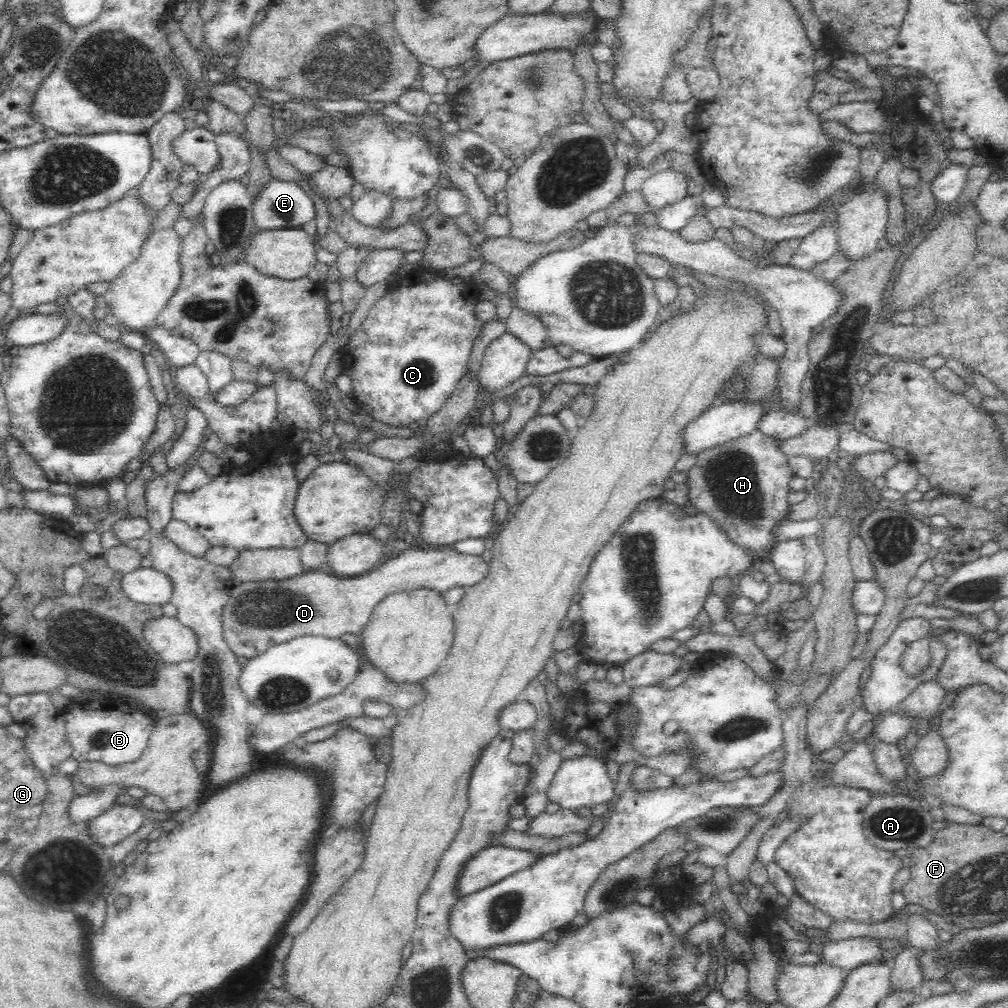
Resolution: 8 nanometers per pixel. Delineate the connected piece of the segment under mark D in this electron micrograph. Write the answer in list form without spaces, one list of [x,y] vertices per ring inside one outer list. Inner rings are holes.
[[[410,546],[412,550],[404,550],[402,554],[379,563],[357,577],[336,577],[317,570],[306,570],[284,580],[236,582],[230,589],[230,600],[222,612],[223,637],[237,657],[251,659],[262,654],[269,646],[282,644],[293,638],[312,635],[339,639],[344,634],[356,635],[364,630],[374,607],[388,594],[414,588],[429,588],[441,593],[455,586],[474,586],[488,574],[489,564],[481,555],[460,554],[451,546]]]

